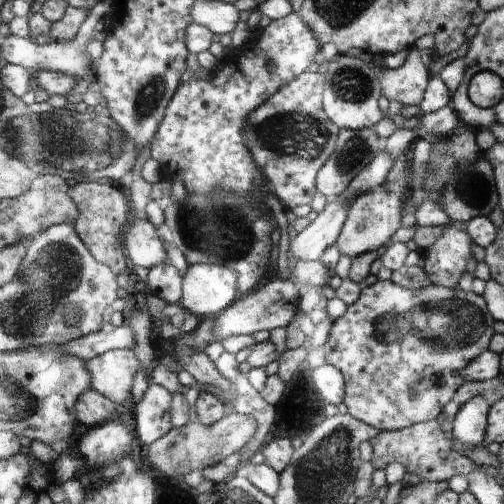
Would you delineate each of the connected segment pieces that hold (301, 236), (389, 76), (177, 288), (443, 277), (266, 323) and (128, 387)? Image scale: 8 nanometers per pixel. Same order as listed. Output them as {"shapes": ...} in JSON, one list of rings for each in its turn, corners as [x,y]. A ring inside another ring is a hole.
{"shapes":[[[[342,195],[330,200],[328,206],[318,213],[313,222],[309,223],[302,232],[292,235],[290,254],[302,262],[320,261],[326,250],[337,244],[350,202],[350,198]]],[[[414,49],[400,67],[380,70],[380,86],[387,99],[403,106],[419,106],[430,77],[427,61],[421,55],[422,51]]],[[[166,262],[150,270],[150,288],[166,303],[181,305],[183,278],[183,272],[171,262]]],[[[452,222],[445,225],[440,238],[424,251],[424,272],[432,285],[444,286],[444,288],[456,288],[458,278],[464,270],[466,260],[470,258],[470,237],[466,230],[460,228],[460,222]]],[[[274,280],[265,283],[262,290],[254,294],[240,295],[239,299],[214,319],[214,336],[216,341],[226,340],[230,336],[251,335],[258,330],[271,331],[280,326],[287,327],[292,316],[299,310],[298,285],[290,284],[291,280]]],[[[134,351],[106,352],[104,356],[94,358],[88,366],[92,366],[92,372],[96,374],[94,388],[98,392],[102,392],[118,404],[132,398],[134,380],[141,366],[140,359]]]]}

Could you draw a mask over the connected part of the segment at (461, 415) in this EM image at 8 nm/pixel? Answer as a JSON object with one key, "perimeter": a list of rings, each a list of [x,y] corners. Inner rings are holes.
{"perimeter":[[[476,396],[462,405],[453,422],[453,440],[458,440],[466,448],[485,445],[487,416],[489,408],[488,400],[482,396]]]}

